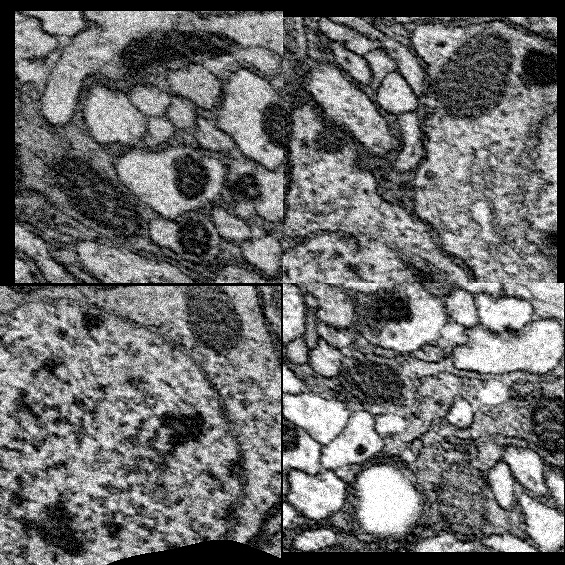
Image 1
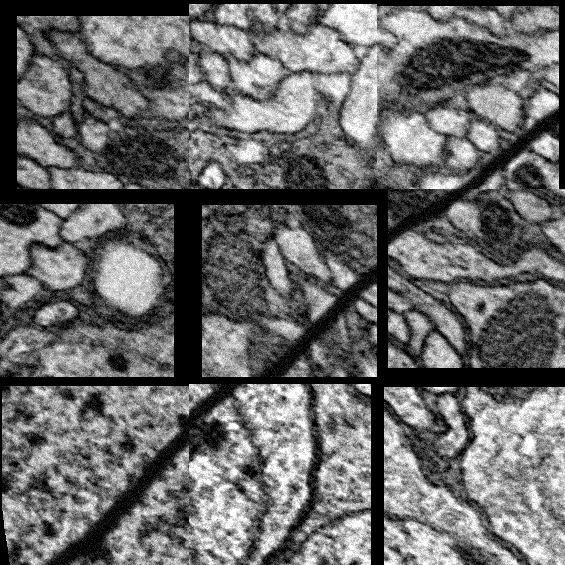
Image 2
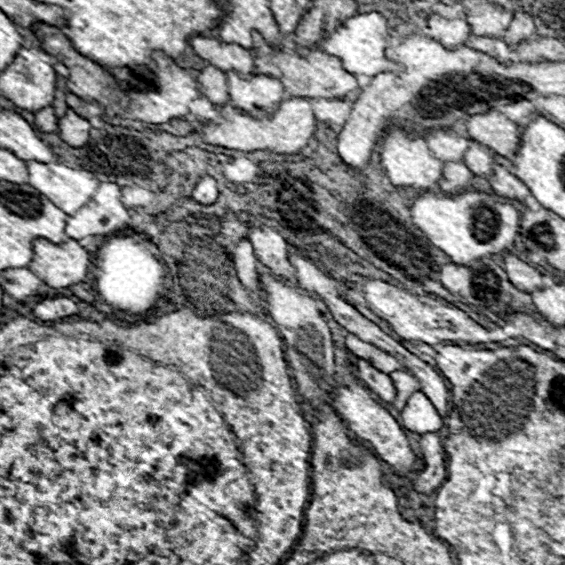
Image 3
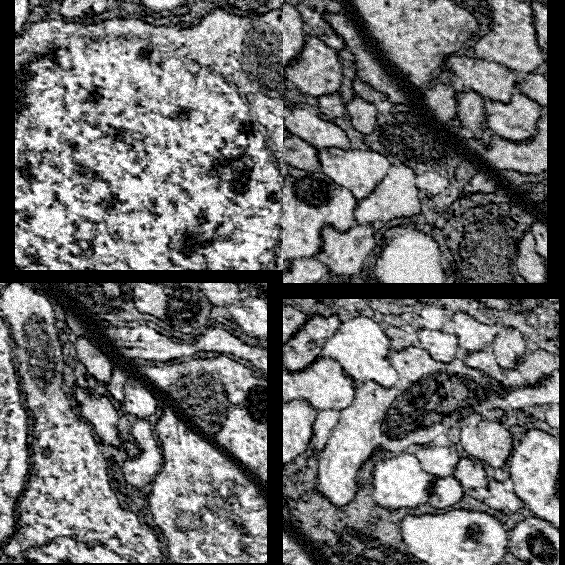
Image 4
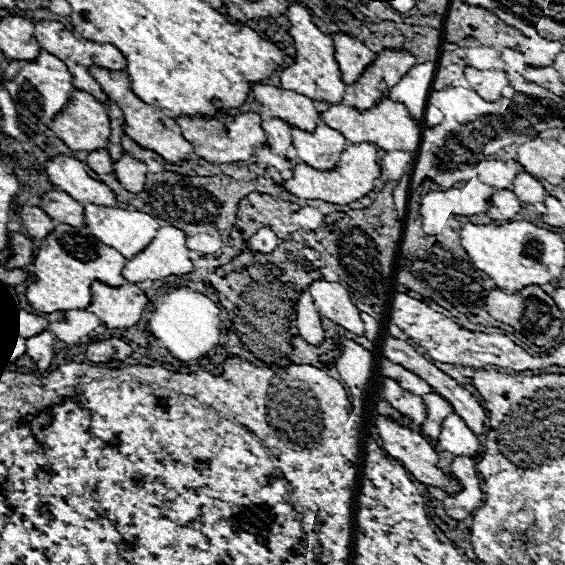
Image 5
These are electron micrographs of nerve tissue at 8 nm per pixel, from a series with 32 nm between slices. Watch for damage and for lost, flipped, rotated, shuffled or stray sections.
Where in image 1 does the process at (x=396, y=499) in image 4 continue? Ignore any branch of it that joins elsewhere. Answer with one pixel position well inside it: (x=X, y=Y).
(x=112, y=118)

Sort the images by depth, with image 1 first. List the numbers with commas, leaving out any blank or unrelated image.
1, 3, 2, 5, 4

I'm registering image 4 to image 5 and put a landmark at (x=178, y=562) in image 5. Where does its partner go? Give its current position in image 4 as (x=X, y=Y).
(x=157, y=218)

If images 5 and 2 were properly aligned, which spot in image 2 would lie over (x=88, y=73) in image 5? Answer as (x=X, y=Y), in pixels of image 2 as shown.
(x=49, y=39)

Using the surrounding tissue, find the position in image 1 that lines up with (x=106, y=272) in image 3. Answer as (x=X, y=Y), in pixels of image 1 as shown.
(x=365, y=501)

